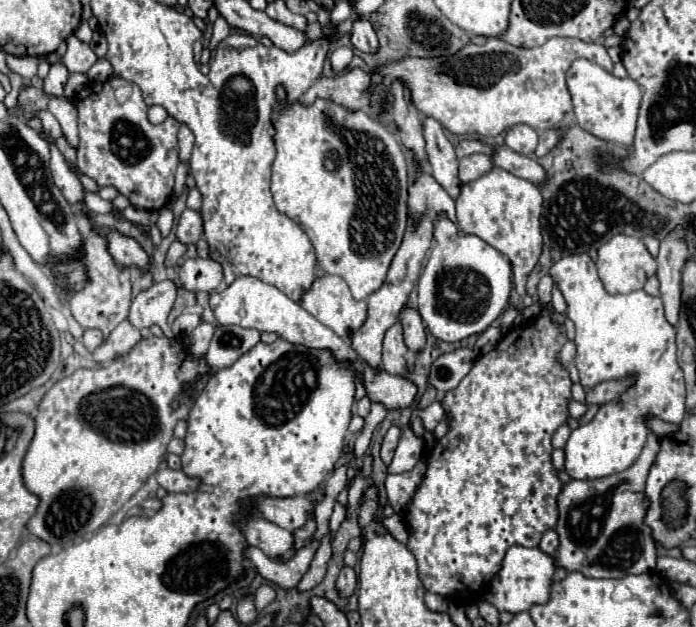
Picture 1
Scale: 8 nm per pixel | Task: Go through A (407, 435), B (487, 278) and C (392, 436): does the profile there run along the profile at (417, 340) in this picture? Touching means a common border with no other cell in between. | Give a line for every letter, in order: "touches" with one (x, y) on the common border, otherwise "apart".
A: apart
B: touches (421, 318)
C: apart

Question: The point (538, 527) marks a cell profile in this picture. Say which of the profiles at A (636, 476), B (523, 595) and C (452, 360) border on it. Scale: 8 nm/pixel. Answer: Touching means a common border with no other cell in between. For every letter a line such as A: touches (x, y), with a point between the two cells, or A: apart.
A: touches (556, 506)
B: touches (502, 560)
C: touches (462, 378)

